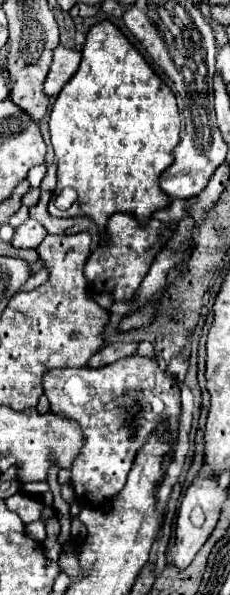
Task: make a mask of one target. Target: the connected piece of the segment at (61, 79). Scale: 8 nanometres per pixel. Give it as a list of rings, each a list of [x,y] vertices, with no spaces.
[[[58,45],[54,49],[50,73],[48,73],[46,83],[44,83],[44,91],[50,97],[56,97],[62,91],[62,87],[72,79],[72,75],[80,67],[80,59],[82,59],[82,55],[76,49],[66,49],[62,45]]]

